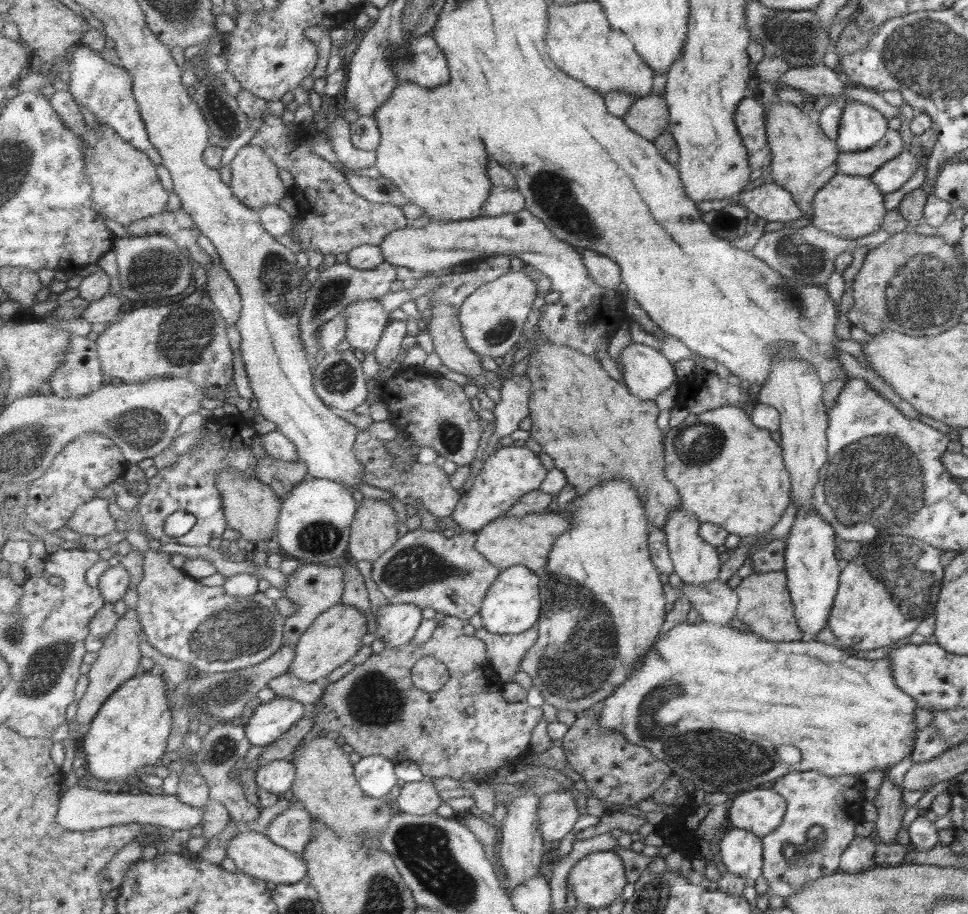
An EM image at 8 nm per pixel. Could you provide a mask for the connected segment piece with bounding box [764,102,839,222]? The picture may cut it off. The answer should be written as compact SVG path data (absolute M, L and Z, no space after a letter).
M772 102L765 110L765 137L771 153L769 176L771 181L782 187L802 212L802 222L809 222L812 215L811 202L815 192L823 188L826 182L837 173L837 156L835 143L821 133L815 121L807 117L798 107L791 103Z

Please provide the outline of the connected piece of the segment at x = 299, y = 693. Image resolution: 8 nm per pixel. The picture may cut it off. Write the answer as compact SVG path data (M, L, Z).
M289 673L271 680L269 687L277 693L277 697L290 698L305 705L321 702L326 691L324 681L305 682Z

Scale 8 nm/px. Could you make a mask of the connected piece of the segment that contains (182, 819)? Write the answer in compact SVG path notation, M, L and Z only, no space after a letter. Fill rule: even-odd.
M74 785L65 791L60 800L58 823L68 831L86 831L108 826L120 826L133 822L143 825L165 826L172 830L189 830L202 824L203 807L194 807L183 802L176 794L168 795L160 791L129 794L89 789Z

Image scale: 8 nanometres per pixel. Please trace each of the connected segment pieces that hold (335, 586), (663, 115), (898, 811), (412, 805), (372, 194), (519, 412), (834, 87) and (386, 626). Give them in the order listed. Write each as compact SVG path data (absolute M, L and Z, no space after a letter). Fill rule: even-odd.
M305 562L298 571L287 576L287 586L282 591L282 596L291 600L296 605L296 612L287 618L285 640L283 646L291 645L297 649L303 634L315 623L323 612L342 604L344 588L346 587L346 573L337 564L311 564Z
M651 92L646 97L637 98L623 120L639 136L654 142L670 127L670 108L666 97Z
M889 767L882 770L882 782L872 803L875 805L877 818L875 830L881 844L890 845L897 843L895 840L898 828L901 824L903 812L906 806L901 802L902 789L893 785L893 781L887 777Z
M424 779L405 783L395 805L403 813L427 815L435 813L444 801L445 795L432 782Z
M345 172L351 187L360 196L371 202L380 204L393 204L405 211L406 216L411 220L426 216L425 210L411 204L403 192L397 188L397 184L389 178L381 175L379 178L367 178L367 176L357 176L353 172Z
M526 373L523 376L503 379L500 392L500 403L493 410L496 425L481 456L483 462L500 446L503 436L519 430L519 422L531 416L532 382Z
M822 62L810 67L788 68L777 81L779 84L791 86L811 99L817 94L835 98L841 95L846 87L836 78L837 71L829 69Z
M391 603L379 609L375 637L379 638L387 649L411 643L424 620L421 611L415 604Z

